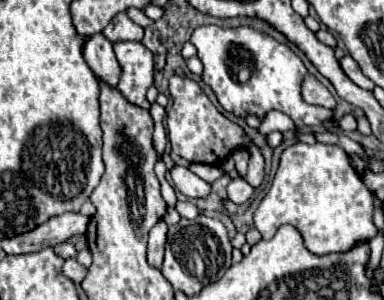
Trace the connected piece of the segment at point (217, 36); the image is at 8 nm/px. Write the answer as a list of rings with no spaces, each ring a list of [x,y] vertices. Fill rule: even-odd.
[[[201,25],[193,31],[191,43],[197,47],[197,55],[205,67],[203,81],[215,91],[225,111],[239,117],[255,113],[263,119],[265,113],[277,109],[289,115],[299,129],[317,127],[335,115],[333,109],[303,101],[301,83],[307,69],[287,45],[279,43],[271,35],[253,27],[223,29],[217,25]]]

